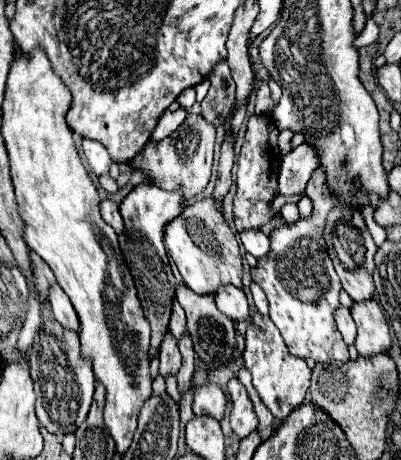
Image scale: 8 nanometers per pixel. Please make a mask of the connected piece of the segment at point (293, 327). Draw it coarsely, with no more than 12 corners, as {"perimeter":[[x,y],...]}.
{"perimeter":[[321,166],[313,214],[281,224],[251,268],[293,356],[347,362],[341,282],[323,240]]}

